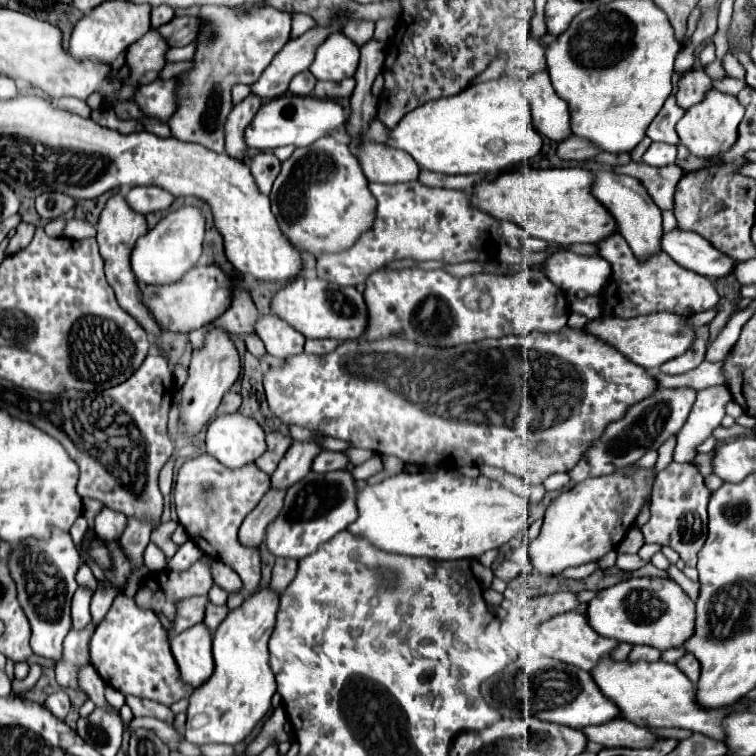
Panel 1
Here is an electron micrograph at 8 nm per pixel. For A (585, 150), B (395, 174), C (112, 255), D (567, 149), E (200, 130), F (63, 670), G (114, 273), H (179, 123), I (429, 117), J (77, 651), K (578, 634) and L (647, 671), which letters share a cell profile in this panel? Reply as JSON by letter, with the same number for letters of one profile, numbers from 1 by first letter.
{"A":1,"B":2,"C":3,"D":1,"E":4,"F":5,"G":3,"H":4,"I":6,"J":5,"K":7,"L":8}

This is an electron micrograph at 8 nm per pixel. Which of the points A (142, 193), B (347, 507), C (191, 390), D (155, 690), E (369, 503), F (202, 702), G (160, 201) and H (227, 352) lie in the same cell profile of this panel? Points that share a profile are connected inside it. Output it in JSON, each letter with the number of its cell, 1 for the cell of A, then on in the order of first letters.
{"A":1,"B":2,"C":3,"D":4,"E":5,"F":6,"G":1,"H":3}

